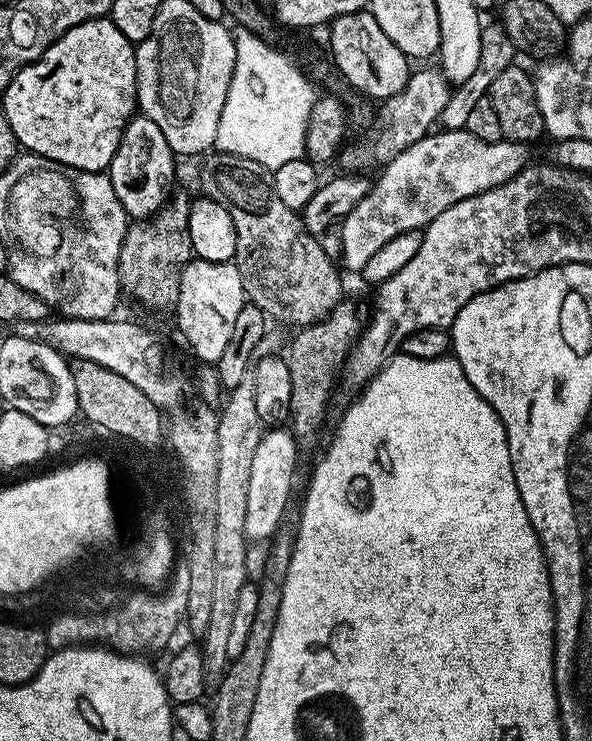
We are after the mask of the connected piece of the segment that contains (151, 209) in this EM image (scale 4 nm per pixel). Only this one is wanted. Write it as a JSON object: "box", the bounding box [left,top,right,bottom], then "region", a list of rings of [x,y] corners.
{"box":[106,115,178,218],"region":[[[133,115],[124,127],[112,163],[106,169],[106,174],[114,186],[114,194],[118,194],[118,202],[122,202],[129,217],[147,218],[164,205],[164,201],[169,199],[173,191],[171,188],[172,179],[176,176],[176,163],[178,160],[170,142],[166,142],[162,130],[158,130],[158,125],[149,116]]]}

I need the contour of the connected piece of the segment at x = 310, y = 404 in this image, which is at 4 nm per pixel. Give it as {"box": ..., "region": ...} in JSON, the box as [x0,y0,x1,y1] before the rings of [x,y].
{"box":[286,298,366,445],"region":[[[349,298],[341,299],[334,310],[317,324],[308,324],[299,329],[286,351],[286,359],[290,366],[290,431],[296,438],[297,445],[312,444],[320,427],[324,424],[324,415],[328,412],[328,403],[332,400],[332,391],[341,379],[344,364],[356,345],[356,340],[364,330],[366,316]]]}

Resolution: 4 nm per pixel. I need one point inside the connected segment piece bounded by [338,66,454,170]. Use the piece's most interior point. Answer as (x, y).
(414, 112)

